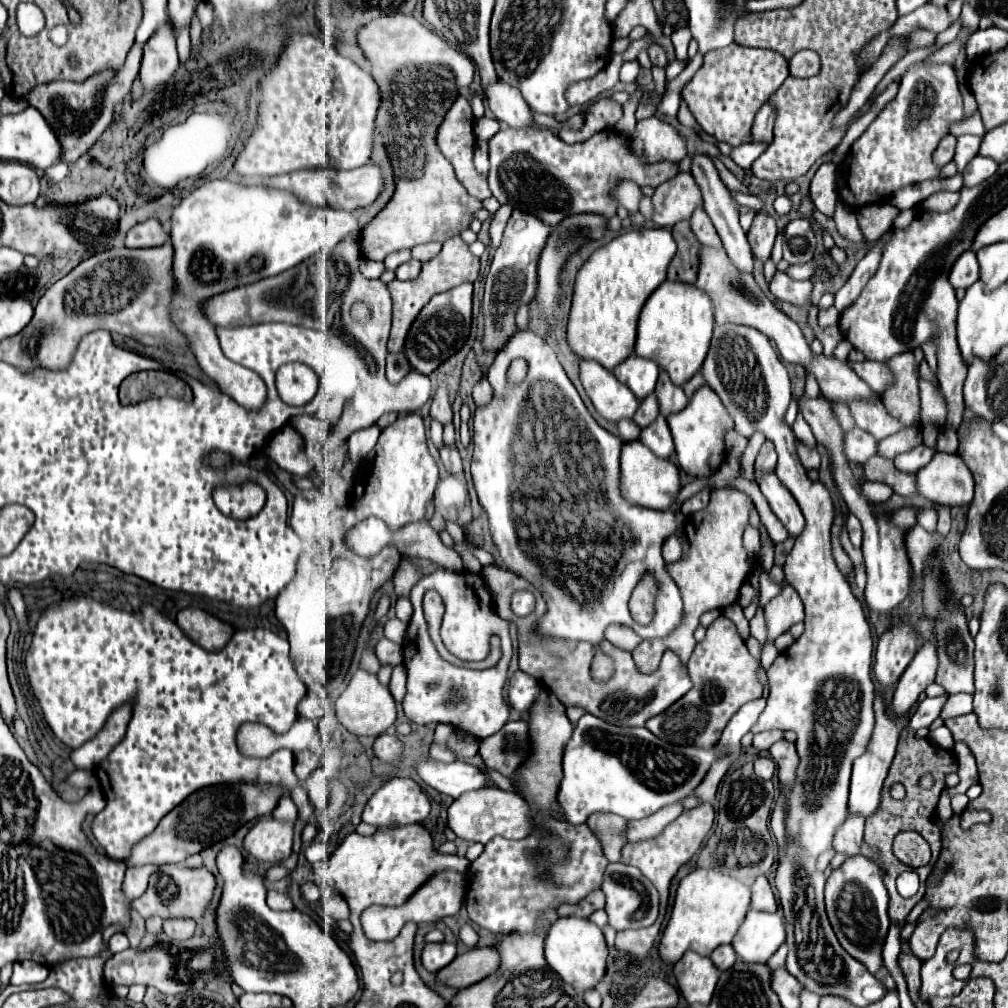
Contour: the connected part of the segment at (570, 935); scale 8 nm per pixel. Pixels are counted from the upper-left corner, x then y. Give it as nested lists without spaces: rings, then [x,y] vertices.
[[[558,918],[546,934],[544,956],[548,966],[560,976],[562,982],[570,984],[578,996],[584,996],[586,990],[596,988],[606,974],[608,948],[604,942],[604,934],[596,924],[584,918]]]

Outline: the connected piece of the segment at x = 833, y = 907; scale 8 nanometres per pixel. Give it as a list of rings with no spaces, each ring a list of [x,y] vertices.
[[[848,858],[840,870],[832,872],[826,882],[826,912],[842,948],[862,962],[872,974],[882,966],[882,948],[890,928],[888,892],[882,884],[880,870],[870,858]]]

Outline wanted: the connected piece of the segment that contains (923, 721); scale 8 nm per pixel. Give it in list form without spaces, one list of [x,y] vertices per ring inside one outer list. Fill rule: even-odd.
[[[948,694],[944,696],[936,696],[936,698],[926,698],[924,702],[918,704],[916,714],[910,718],[910,728],[912,730],[920,730],[920,728],[928,728],[942,712],[944,708],[944,700],[948,700]]]

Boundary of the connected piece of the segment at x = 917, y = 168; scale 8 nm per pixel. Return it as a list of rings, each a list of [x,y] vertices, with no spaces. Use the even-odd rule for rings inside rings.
[[[912,64],[902,74],[896,98],[852,144],[840,164],[838,192],[842,202],[858,210],[860,206],[886,200],[902,186],[936,178],[940,170],[932,164],[932,152],[956,120],[962,120],[962,96],[954,68],[950,64]]]

